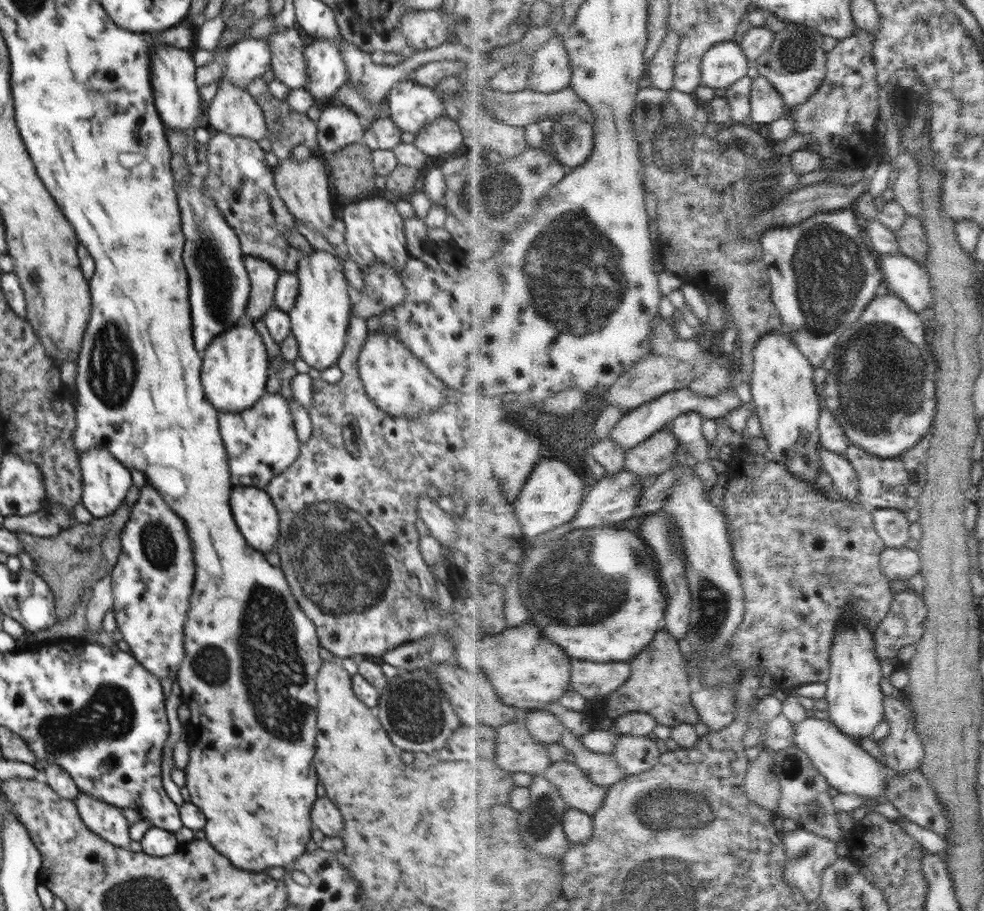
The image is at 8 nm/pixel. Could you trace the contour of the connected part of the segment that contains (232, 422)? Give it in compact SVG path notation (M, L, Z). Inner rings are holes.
M266 392L254 407L246 408L240 413L218 412L219 432L227 453L230 482L234 487L256 487L264 490L272 478L297 461L301 443L296 437L292 413L285 401L280 393Z

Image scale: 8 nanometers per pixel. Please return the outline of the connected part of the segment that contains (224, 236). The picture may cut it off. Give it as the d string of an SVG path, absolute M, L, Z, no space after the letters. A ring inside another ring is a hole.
M189 173L177 190L185 238L183 261L189 278L194 346L201 357L218 335L236 326L244 316L251 291L241 240L218 210L215 198L202 192L202 187L202 177Z

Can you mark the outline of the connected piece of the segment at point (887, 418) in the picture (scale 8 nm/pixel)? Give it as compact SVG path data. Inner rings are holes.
M891 290L887 295L878 295L873 303L866 309L865 315L838 341L838 344L834 350L836 358L836 364L833 365L829 370L829 374L825 378L825 388L822 390L822 401L824 405L832 410L840 422L840 426L844 428L849 438L854 445L860 445L865 450L868 450L871 454L877 455L878 457L898 458L905 455L907 451L910 451L930 430L930 424L934 418L934 410L936 410L936 383L937 377L940 371L940 365L936 364L936 358L932 356L930 348L928 348L928 342L926 342L926 328L922 324L922 320L918 318L918 314L914 312L914 309L904 300L899 294L892 292ZM910 348L914 348L914 356L908 356Z

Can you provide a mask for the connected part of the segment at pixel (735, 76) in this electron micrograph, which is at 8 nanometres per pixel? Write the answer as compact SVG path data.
M724 41L706 54L703 82L712 88L729 89L745 78L753 63L736 41Z

